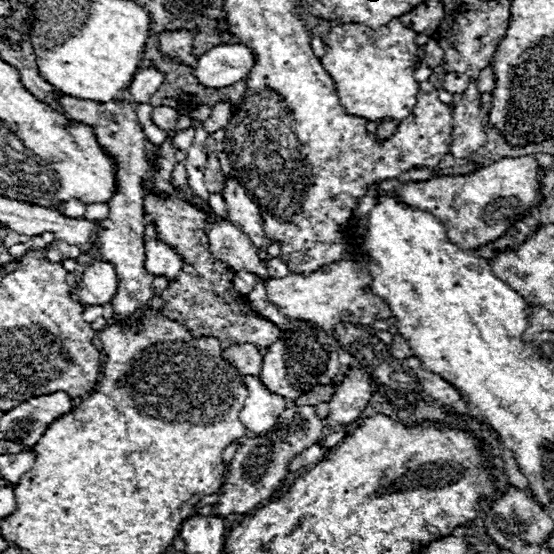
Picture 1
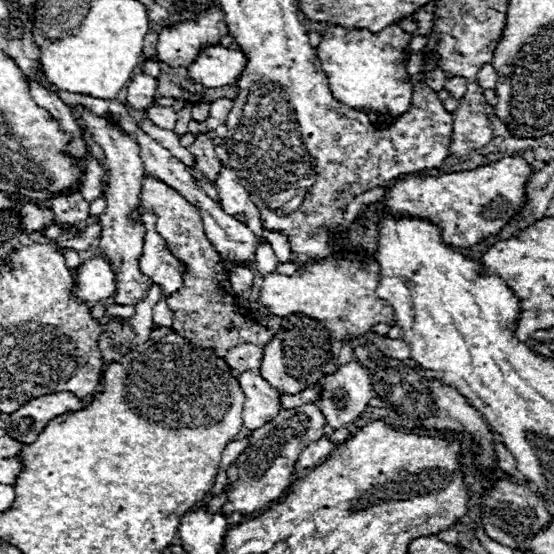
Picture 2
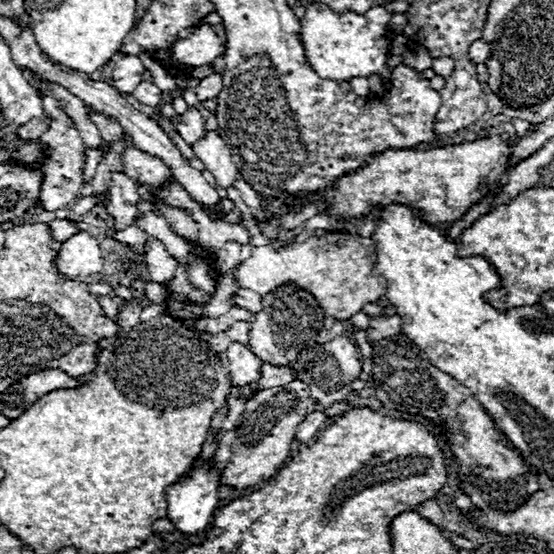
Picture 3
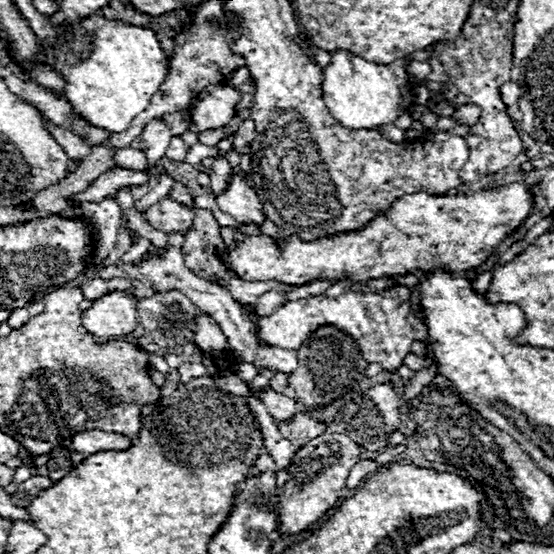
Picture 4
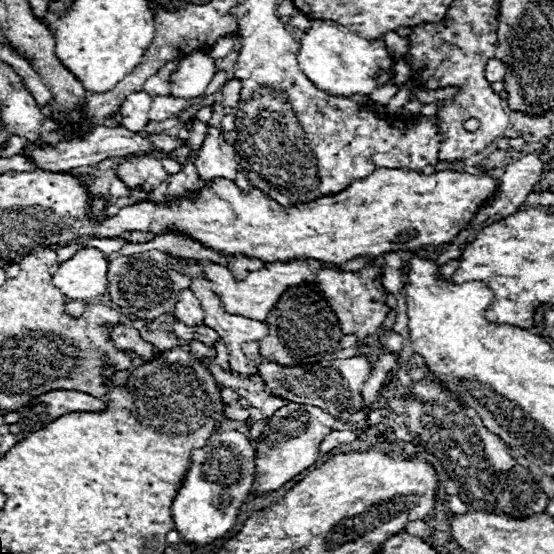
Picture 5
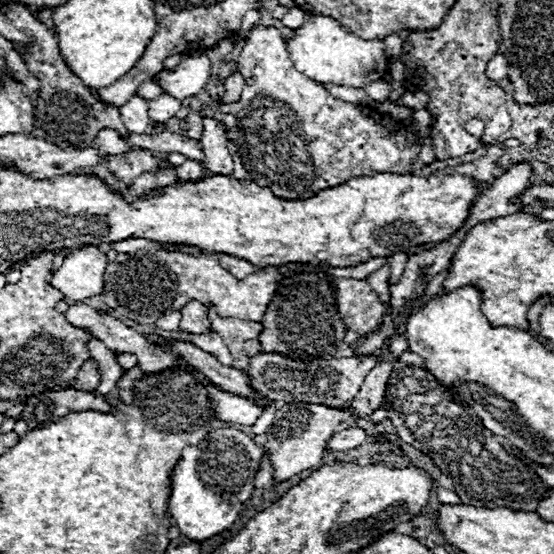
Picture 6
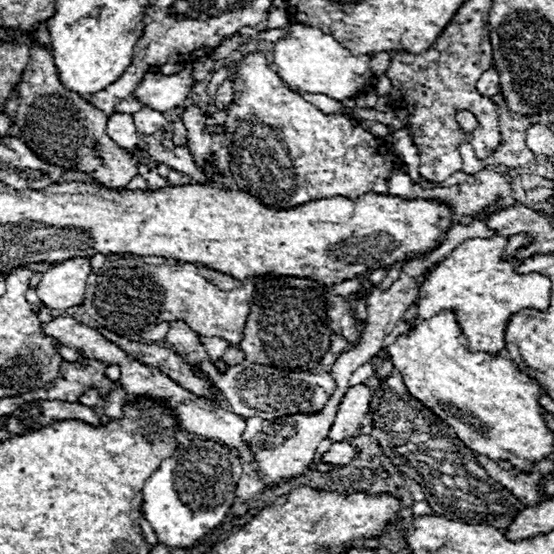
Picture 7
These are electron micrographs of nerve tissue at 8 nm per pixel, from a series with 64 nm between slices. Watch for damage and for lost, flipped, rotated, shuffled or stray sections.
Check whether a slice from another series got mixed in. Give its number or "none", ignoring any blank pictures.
none

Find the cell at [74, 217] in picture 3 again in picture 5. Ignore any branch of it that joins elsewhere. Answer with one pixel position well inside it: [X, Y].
[136, 195]

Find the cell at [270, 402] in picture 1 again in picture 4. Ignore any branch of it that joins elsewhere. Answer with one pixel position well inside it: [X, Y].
[281, 406]

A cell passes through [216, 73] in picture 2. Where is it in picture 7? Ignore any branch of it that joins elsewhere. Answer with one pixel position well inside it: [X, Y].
[164, 92]

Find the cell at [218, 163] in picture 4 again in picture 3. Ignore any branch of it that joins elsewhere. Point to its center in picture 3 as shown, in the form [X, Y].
[191, 129]

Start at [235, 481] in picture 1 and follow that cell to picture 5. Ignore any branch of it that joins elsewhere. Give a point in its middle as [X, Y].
[292, 439]

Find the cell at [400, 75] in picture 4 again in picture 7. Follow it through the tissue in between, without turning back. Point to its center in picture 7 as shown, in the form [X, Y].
[308, 60]

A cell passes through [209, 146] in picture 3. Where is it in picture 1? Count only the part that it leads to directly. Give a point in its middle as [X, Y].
[243, 211]

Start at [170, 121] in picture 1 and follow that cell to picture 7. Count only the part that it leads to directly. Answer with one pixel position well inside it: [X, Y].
[149, 122]

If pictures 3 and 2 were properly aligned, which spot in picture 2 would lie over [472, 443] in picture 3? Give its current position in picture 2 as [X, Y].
[483, 466]

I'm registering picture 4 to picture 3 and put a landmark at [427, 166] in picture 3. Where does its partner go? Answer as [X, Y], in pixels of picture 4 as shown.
[460, 212]

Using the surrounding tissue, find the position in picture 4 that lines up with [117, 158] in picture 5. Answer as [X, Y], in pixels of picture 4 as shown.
[137, 195]

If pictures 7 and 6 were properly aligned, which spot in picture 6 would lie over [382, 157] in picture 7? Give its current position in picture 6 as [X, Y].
[395, 140]

